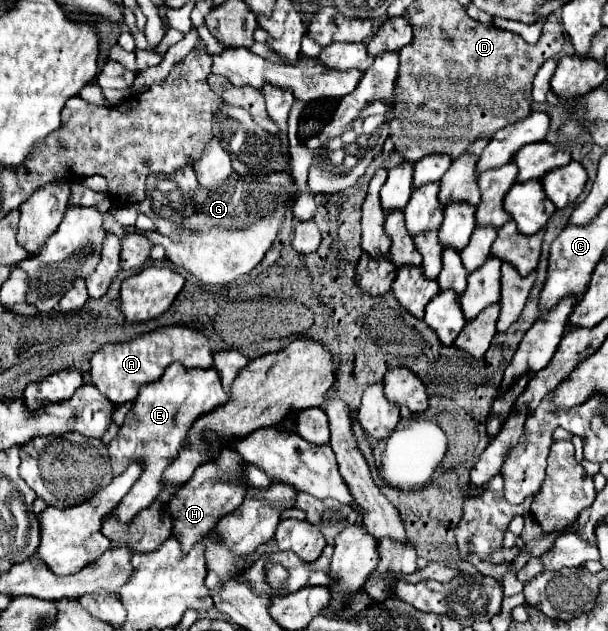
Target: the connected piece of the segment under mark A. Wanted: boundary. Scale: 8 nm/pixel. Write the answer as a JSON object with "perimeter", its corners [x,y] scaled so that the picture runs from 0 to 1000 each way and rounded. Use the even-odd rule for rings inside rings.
{"perimeter":[[[276,515],[260,518],[247,528],[224,531],[220,537],[204,544],[178,544],[151,563],[148,597],[151,607],[161,613],[161,620],[174,626],[184,639],[207,639],[224,632],[230,610],[253,607],[257,601],[263,601],[270,585],[286,572],[303,575],[303,582],[329,582],[329,585],[349,582],[349,556],[342,537],[316,518]]]}

